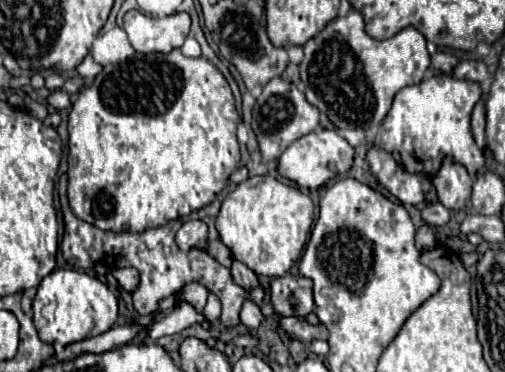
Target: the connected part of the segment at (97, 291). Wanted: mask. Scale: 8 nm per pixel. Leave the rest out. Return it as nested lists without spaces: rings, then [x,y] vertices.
[[[54,269],[38,285],[32,311],[34,325],[42,341],[46,341],[48,335],[50,341],[68,345],[74,341],[82,341],[86,337],[96,337],[114,327],[118,319],[118,299],[106,283],[102,283],[98,277],[90,277],[82,269]]]

